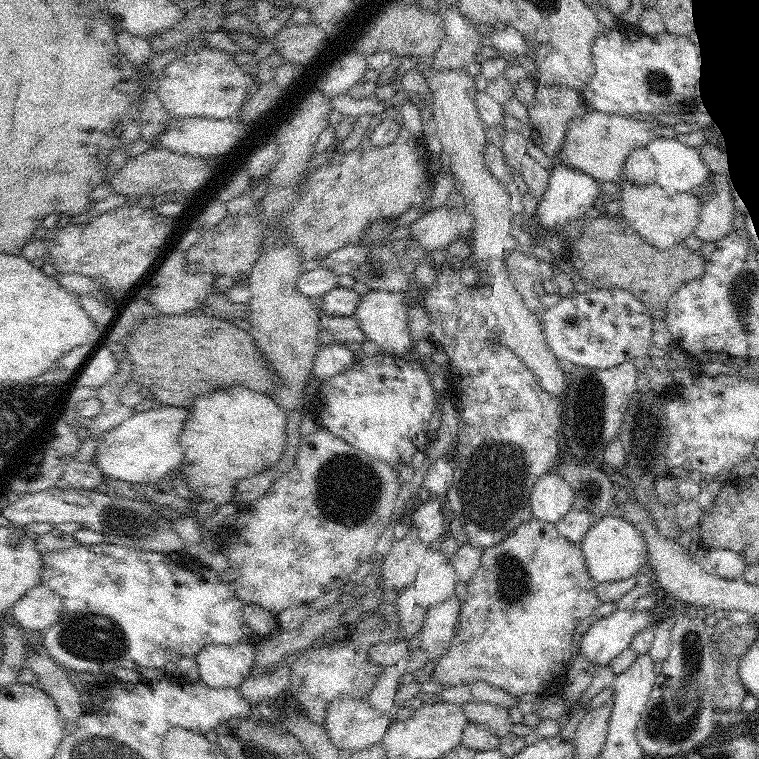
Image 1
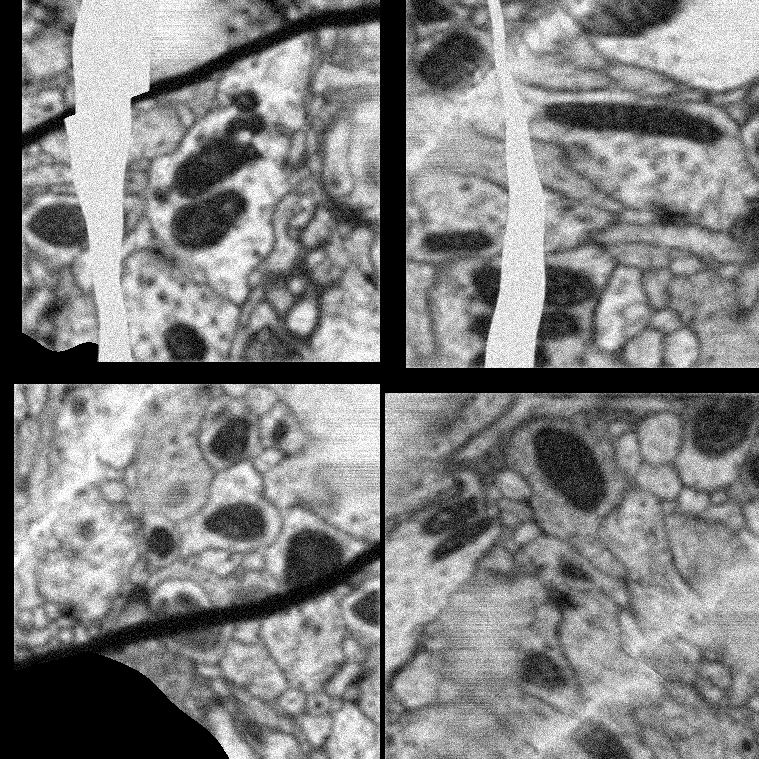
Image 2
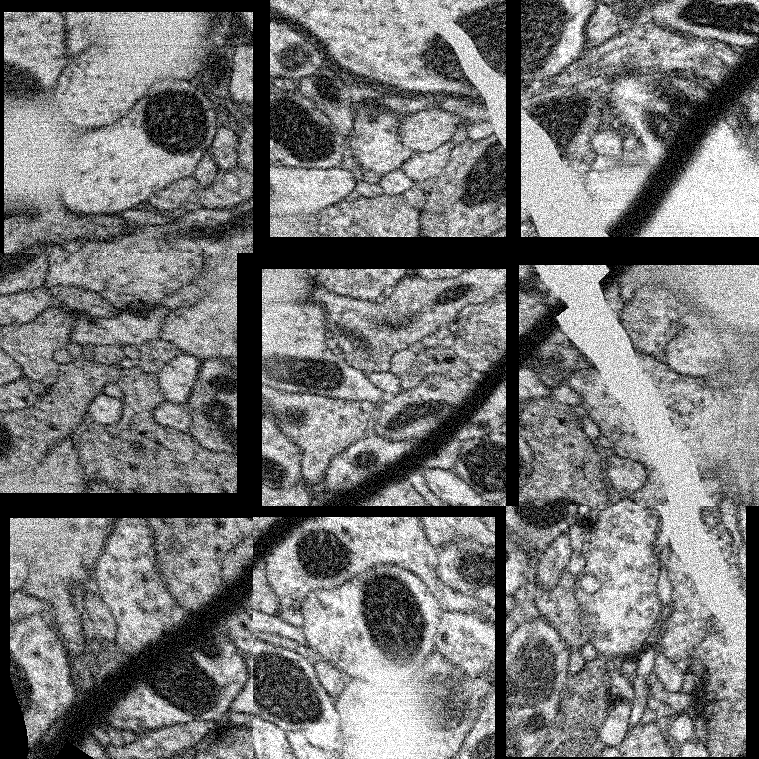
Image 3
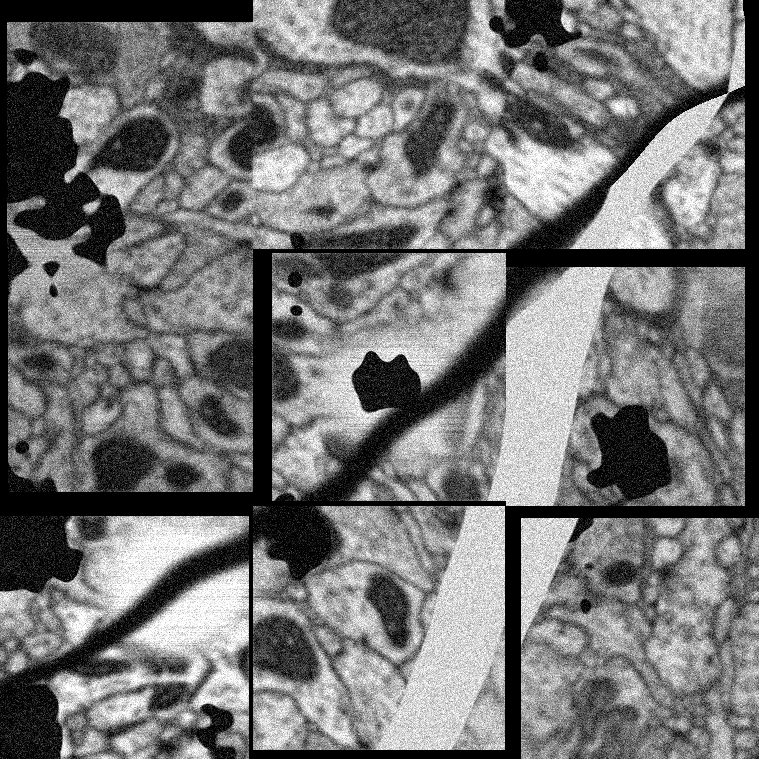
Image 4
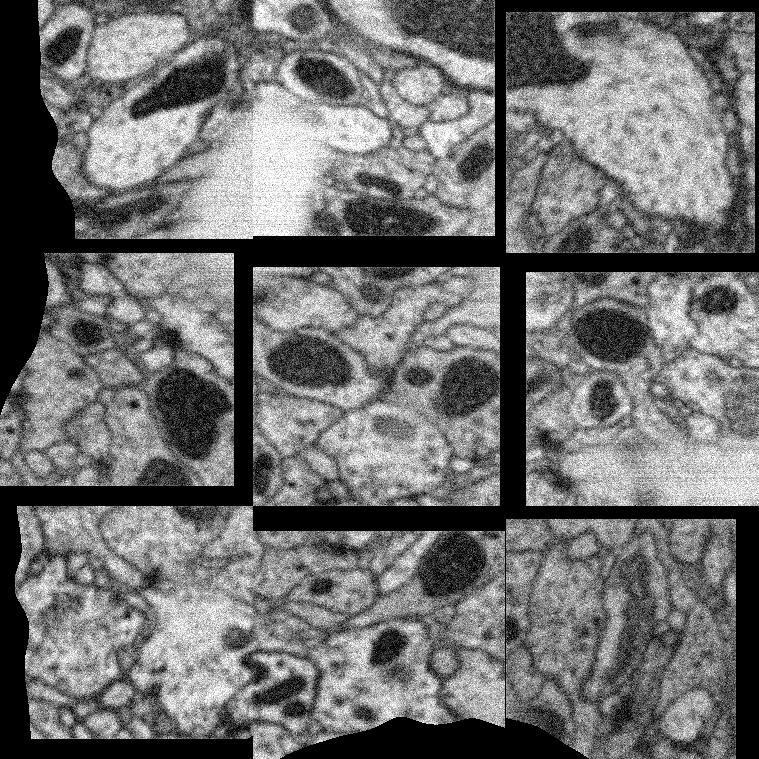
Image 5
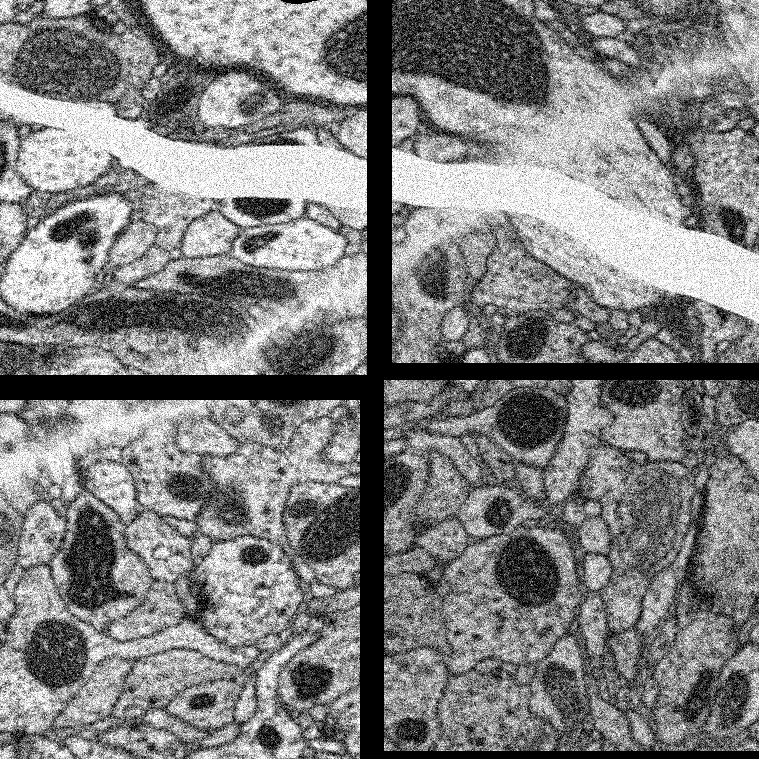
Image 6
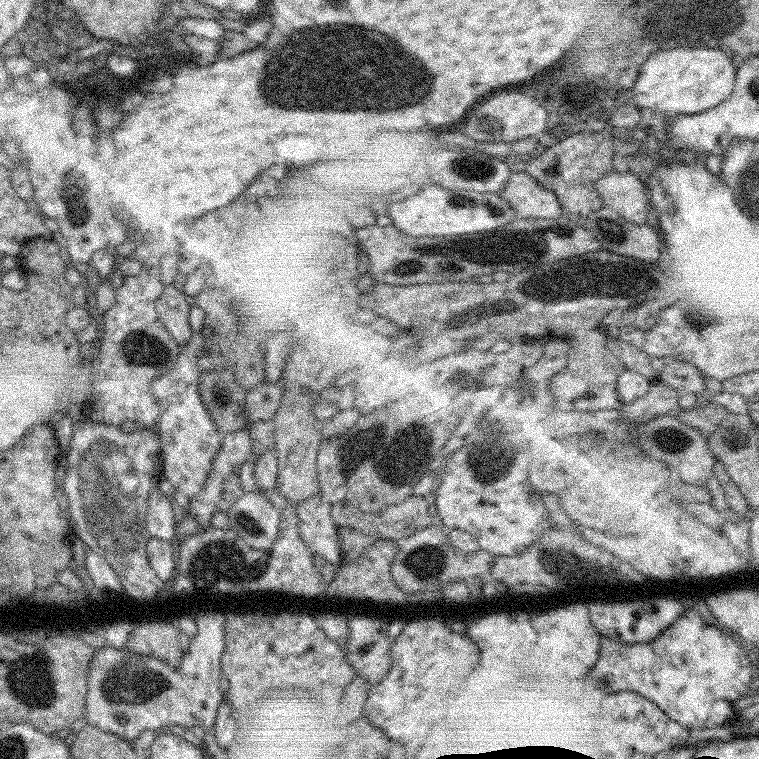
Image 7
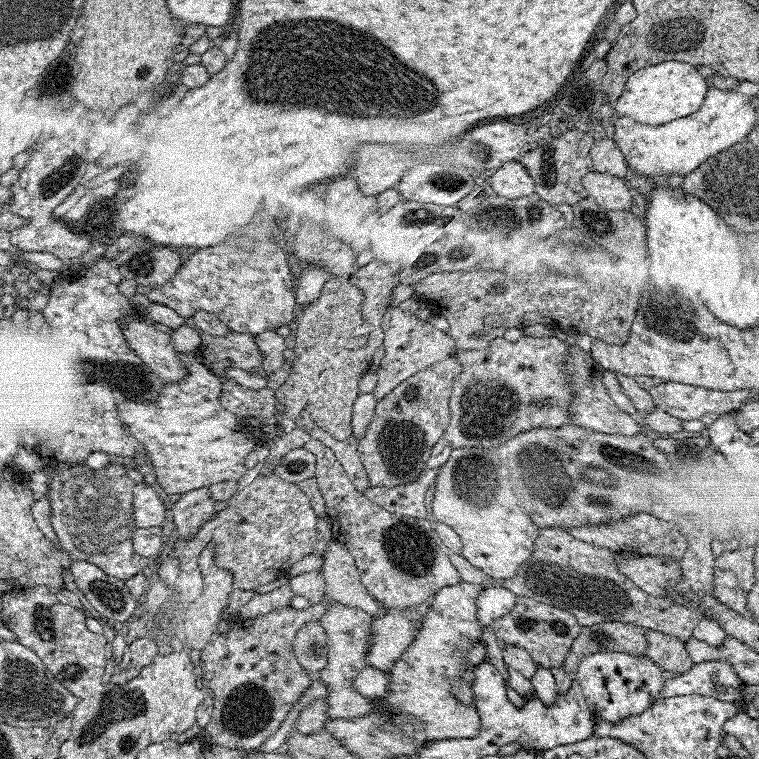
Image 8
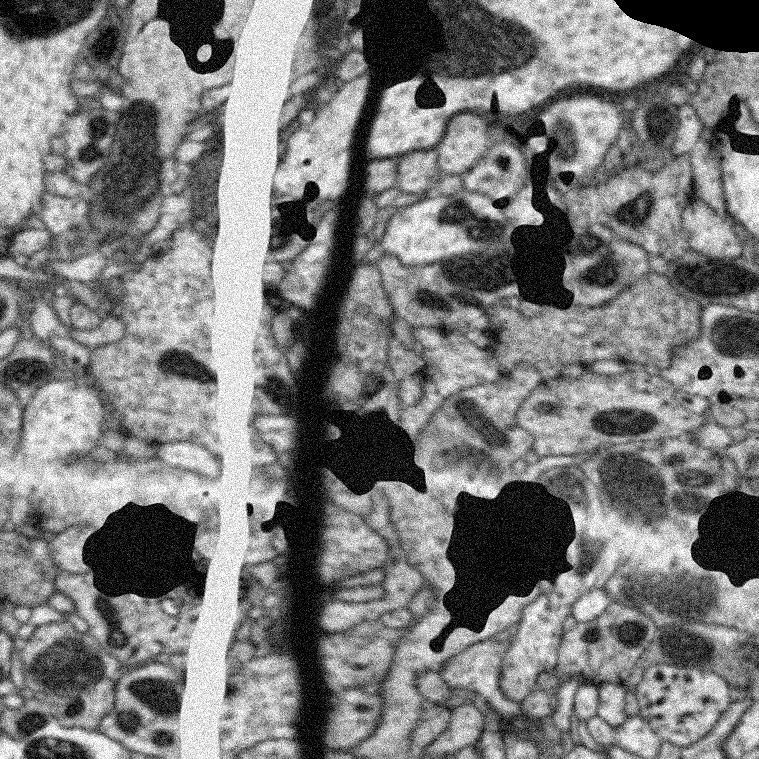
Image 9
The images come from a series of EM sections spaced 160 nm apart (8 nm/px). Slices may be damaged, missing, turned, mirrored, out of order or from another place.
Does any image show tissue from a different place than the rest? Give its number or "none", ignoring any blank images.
1

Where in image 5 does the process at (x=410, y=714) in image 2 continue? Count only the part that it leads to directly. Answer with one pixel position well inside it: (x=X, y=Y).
(x=741, y=398)

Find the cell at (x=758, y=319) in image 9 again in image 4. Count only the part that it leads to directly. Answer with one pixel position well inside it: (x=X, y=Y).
(x=92, y=313)

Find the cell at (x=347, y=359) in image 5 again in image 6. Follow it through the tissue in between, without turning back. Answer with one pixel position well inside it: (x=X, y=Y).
(x=167, y=481)

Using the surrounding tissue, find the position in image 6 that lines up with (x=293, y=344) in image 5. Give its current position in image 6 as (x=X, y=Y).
(x=189, y=470)

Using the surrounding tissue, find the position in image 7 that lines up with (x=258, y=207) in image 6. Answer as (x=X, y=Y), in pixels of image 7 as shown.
(x=481, y=173)

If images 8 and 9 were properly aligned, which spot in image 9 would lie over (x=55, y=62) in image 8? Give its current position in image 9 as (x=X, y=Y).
(x=99, y=36)

